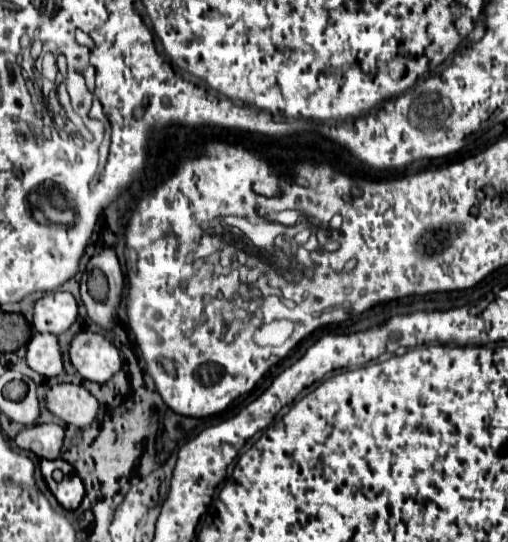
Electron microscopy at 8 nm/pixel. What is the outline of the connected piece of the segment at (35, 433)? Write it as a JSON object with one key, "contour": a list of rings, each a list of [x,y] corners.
{"contour":[[[51,423],[51,425],[31,425],[25,427],[17,437],[17,447],[35,453],[39,459],[57,459],[63,447],[65,431],[63,427]]]}

